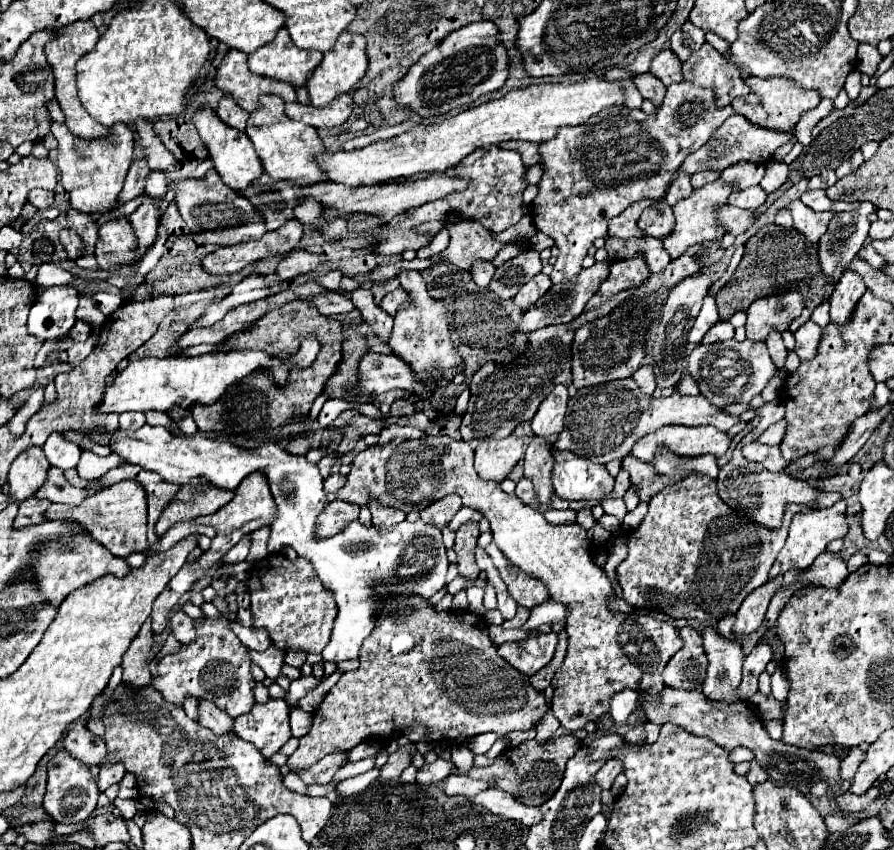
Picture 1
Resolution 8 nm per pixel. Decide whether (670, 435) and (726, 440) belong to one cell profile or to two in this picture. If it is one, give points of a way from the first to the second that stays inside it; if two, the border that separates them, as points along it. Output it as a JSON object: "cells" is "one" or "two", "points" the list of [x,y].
{"cells":"one","points":[[693,437]]}

